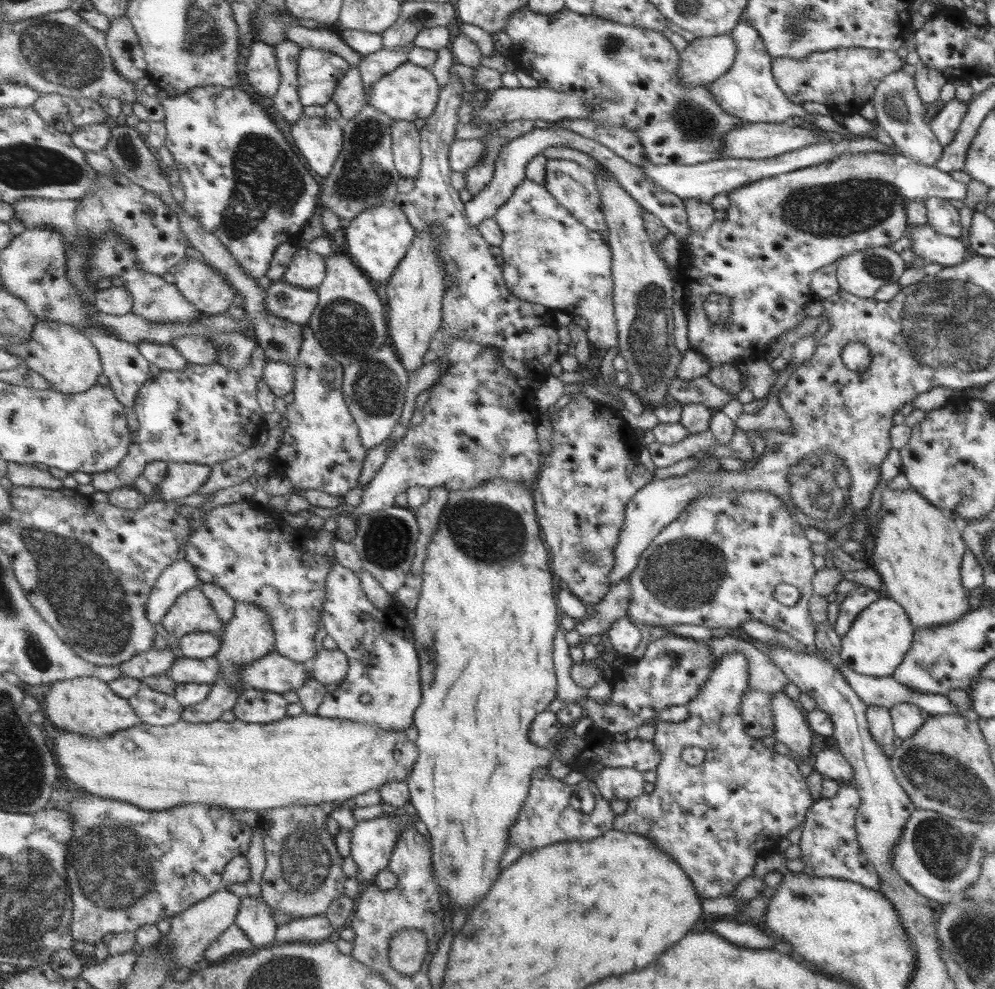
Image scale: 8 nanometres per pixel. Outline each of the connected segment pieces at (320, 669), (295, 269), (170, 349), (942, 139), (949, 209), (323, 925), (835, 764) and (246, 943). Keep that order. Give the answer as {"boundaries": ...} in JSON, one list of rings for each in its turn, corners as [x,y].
{"boundaries":[[[[322,649],[312,661],[311,669],[313,678],[323,684],[343,682],[347,678],[350,669],[350,661],[345,652],[341,650]]],[[[299,248],[283,280],[307,290],[319,289],[327,274],[325,257],[307,248]]],[[[144,340],[137,344],[141,354],[159,369],[166,371],[185,370],[190,362],[173,345]]],[[[953,98],[946,104],[939,104],[932,110],[927,124],[935,135],[937,143],[945,149],[957,133],[958,126],[966,114],[967,103],[958,102]]],[[[929,197],[922,202],[926,208],[926,224],[937,234],[958,239],[962,227],[959,224],[957,209],[947,200]]],[[[327,916],[299,917],[290,923],[280,925],[274,944],[279,946],[289,941],[293,943],[322,941],[329,938],[333,930],[333,923]]],[[[824,748],[814,754],[812,770],[838,784],[851,784],[853,771],[840,752]]],[[[237,924],[231,925],[207,950],[204,958],[219,962],[225,956],[231,956],[241,950],[249,950],[254,944],[251,938]]]]}

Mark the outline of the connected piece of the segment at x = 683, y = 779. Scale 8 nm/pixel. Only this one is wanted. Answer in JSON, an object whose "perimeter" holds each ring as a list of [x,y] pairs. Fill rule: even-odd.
{"perimeter":[[[739,652],[723,654],[717,661],[716,666],[713,668],[705,685],[701,686],[699,694],[693,697],[693,700],[687,705],[691,710],[692,715],[687,722],[677,724],[654,720],[653,725],[656,726],[656,734],[654,735],[653,741],[660,747],[660,753],[663,755],[663,760],[661,760],[660,765],[656,770],[658,779],[654,785],[654,790],[650,793],[643,793],[637,799],[628,801],[626,811],[622,815],[616,816],[614,825],[615,830],[627,833],[645,834],[649,838],[652,838],[662,850],[664,850],[671,858],[675,858],[677,863],[681,864],[681,867],[684,868],[684,871],[689,875],[689,878],[692,879],[695,891],[698,895],[701,895],[701,898],[717,898],[721,895],[729,896],[740,880],[743,880],[745,876],[750,876],[752,874],[755,860],[758,858],[766,858],[766,854],[768,856],[770,855],[770,852],[777,852],[777,844],[781,838],[784,838],[794,826],[801,824],[807,809],[814,805],[806,787],[806,779],[801,773],[798,773],[797,765],[793,760],[773,751],[773,749],[770,749],[769,747],[765,748],[760,739],[753,738],[746,732],[741,715],[740,702],[741,698],[743,698],[743,694],[748,692],[748,690],[749,674],[747,674],[747,660],[745,660],[745,656],[739,654]],[[690,746],[701,748],[704,752],[704,759],[701,761],[701,764],[698,764],[697,766],[691,766],[683,760],[683,749]]]}

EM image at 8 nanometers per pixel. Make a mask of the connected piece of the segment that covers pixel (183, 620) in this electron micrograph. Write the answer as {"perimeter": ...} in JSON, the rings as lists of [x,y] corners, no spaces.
{"perimeter":[[[201,585],[184,594],[177,599],[169,613],[161,623],[166,632],[178,640],[192,632],[210,632],[216,634],[223,640],[225,623],[204,591]]]}

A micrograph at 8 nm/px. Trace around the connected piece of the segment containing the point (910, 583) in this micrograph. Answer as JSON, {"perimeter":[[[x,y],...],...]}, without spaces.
{"perimeter":[[[911,487],[891,491],[891,496],[881,500],[877,513],[877,526],[873,532],[871,552],[872,568],[881,580],[884,596],[901,605],[911,626],[917,629],[945,626],[961,620],[969,612],[967,598],[961,585],[959,563],[966,546],[958,533],[952,518],[933,506],[924,496],[917,494]]]}

